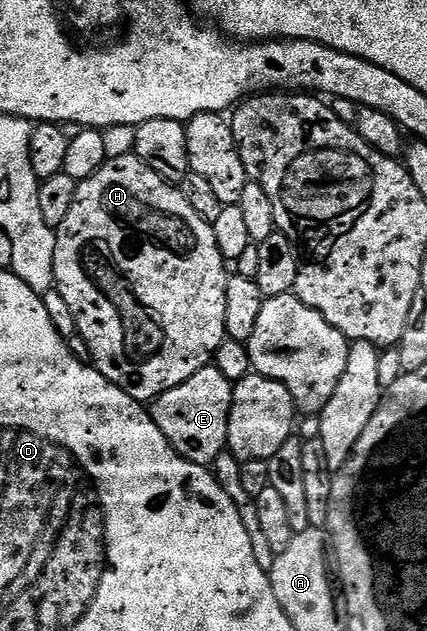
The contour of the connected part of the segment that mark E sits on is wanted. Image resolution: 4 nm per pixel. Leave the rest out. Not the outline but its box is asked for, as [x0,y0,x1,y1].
[151,365,234,467]

